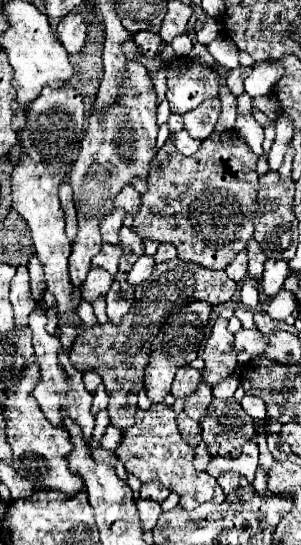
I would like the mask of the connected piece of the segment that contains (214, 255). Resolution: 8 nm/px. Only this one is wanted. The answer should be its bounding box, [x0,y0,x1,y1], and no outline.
[134,132,258,270]

